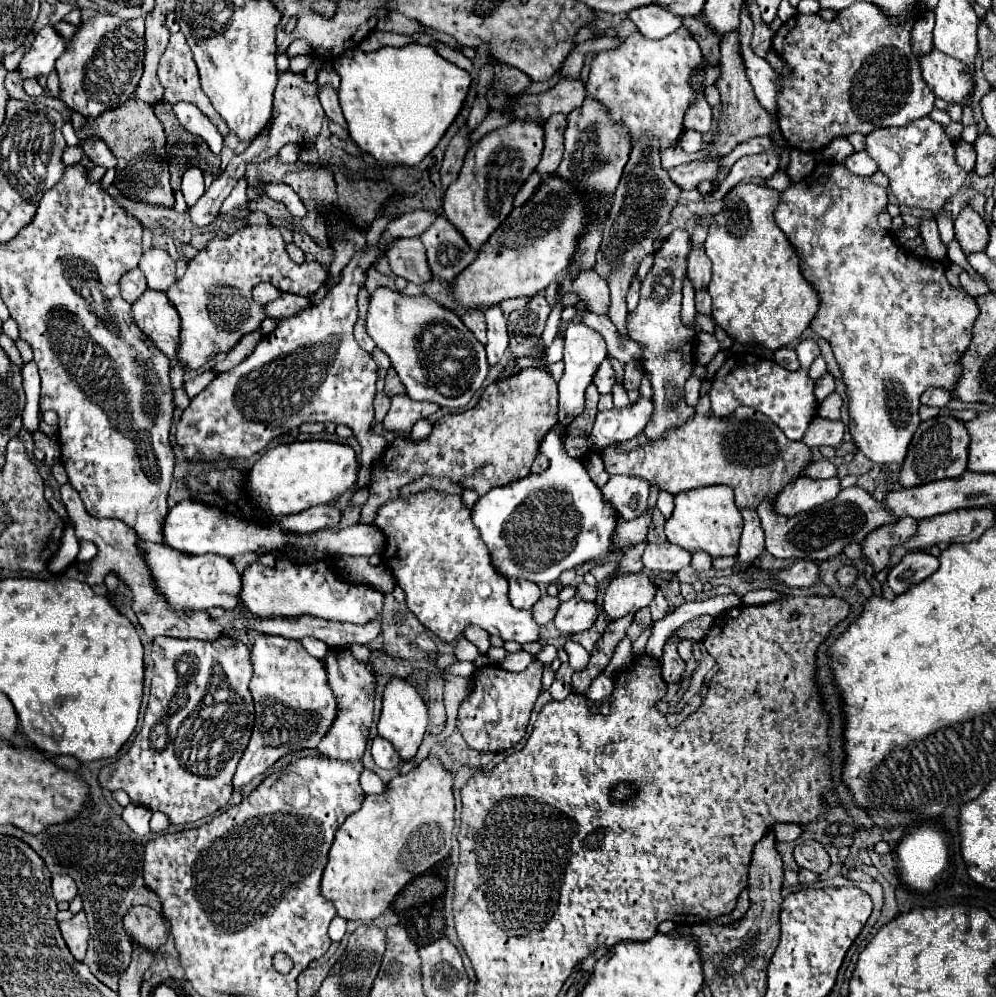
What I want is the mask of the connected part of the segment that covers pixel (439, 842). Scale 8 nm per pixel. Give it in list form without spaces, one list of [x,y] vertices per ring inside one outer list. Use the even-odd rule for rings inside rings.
[[[429,755],[411,773],[391,779],[379,795],[367,795],[359,811],[349,815],[345,823],[337,829],[333,847],[329,851],[329,861],[323,871],[323,895],[333,901],[337,915],[353,921],[373,921],[391,905],[395,895],[417,875],[425,873],[429,867],[445,859],[451,851],[451,833],[455,827],[453,819],[453,775],[445,769],[443,761]]]

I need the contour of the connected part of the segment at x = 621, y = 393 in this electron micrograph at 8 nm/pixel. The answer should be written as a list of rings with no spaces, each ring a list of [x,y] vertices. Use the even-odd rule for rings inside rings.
[[[617,381],[617,383],[613,385],[611,395],[613,395],[613,405],[615,405],[615,407],[625,407],[625,405],[629,405],[629,397],[627,397],[627,391],[625,391],[625,387],[623,387],[621,381]]]

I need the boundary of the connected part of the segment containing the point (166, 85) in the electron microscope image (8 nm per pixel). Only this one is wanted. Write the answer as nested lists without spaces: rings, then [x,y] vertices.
[[[181,33],[171,35],[169,45],[167,45],[165,53],[161,55],[159,69],[157,69],[157,77],[159,77],[159,83],[161,83],[163,89],[165,89],[165,101],[169,101],[169,103],[179,103],[179,101],[193,103],[193,105],[197,105],[197,107],[201,109],[203,115],[209,117],[209,121],[219,129],[219,133],[221,133],[223,137],[227,137],[227,135],[231,133],[229,127],[227,127],[227,123],[225,123],[225,121],[221,119],[221,115],[213,109],[209,97],[207,97],[207,95],[203,93],[203,89],[201,89],[197,65],[195,65],[195,61],[193,61],[193,55],[191,55],[191,51],[189,51],[189,45],[187,45],[187,41],[185,41],[185,37],[183,37]]]

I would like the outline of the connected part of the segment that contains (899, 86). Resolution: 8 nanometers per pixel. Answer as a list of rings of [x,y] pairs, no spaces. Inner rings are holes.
[[[853,3],[845,11],[839,11],[833,21],[823,21],[819,15],[795,13],[783,23],[773,37],[775,53],[793,71],[789,77],[781,77],[777,95],[777,119],[783,139],[793,149],[813,153],[825,149],[835,137],[847,137],[851,133],[869,135],[879,127],[899,127],[927,117],[933,109],[935,95],[925,85],[919,61],[911,51],[913,23],[915,19],[903,25],[891,25],[879,7],[871,3]]]

